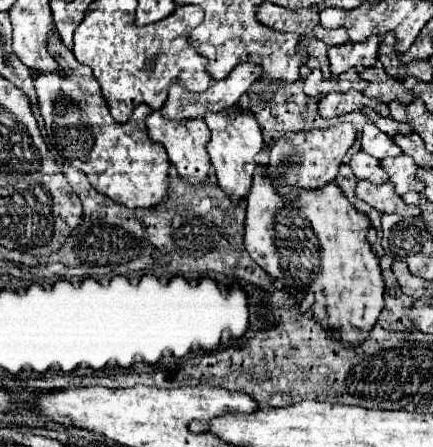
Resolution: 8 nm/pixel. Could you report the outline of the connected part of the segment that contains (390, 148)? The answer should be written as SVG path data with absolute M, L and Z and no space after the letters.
M366 123L362 129L362 151L376 159L396 157L402 153L400 147L396 147L394 141L386 133L382 133L374 123Z

